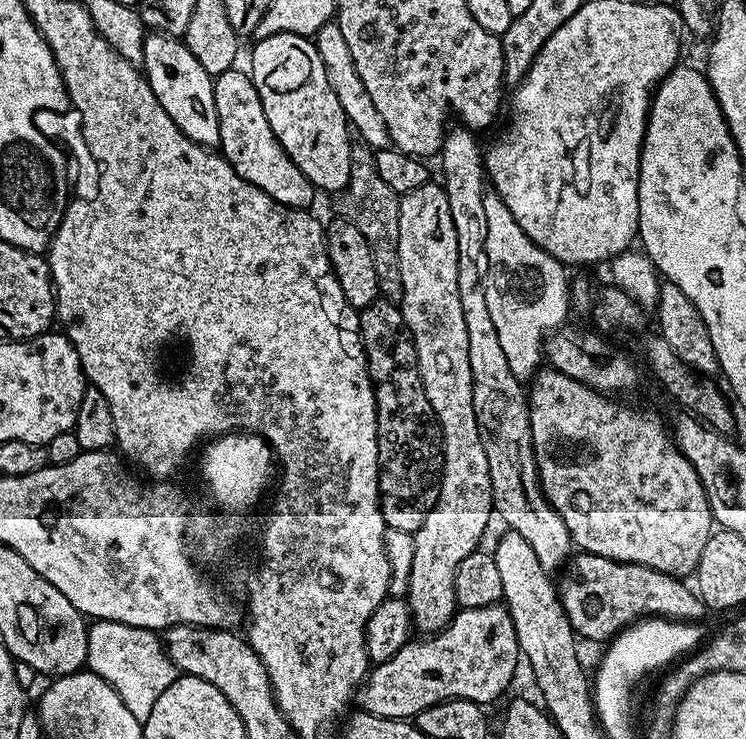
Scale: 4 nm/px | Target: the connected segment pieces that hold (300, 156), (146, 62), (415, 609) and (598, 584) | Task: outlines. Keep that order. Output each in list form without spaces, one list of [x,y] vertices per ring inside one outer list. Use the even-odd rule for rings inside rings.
[[[274,34],[253,45],[250,75],[278,142],[316,189],[325,188],[333,194],[345,191],[352,161],[350,125],[338,98],[334,98],[334,90],[330,90],[330,82],[326,82],[315,43],[298,34]]]
[[[148,34],[144,38],[142,71],[148,80],[158,106],[170,114],[170,122],[203,148],[215,149],[220,142],[218,110],[214,106],[214,78],[187,48],[183,39],[163,34]]]
[[[429,182],[418,186],[418,190],[410,190],[400,196],[400,217],[398,218],[398,258],[400,259],[400,273],[402,274],[402,294],[404,295],[399,310],[404,315],[406,326],[410,330],[412,340],[416,343],[416,361],[422,374],[422,382],[426,390],[426,398],[430,398],[430,406],[436,415],[436,423],[440,426],[442,437],[442,455],[444,466],[440,477],[440,496],[436,499],[436,505],[426,514],[426,522],[414,533],[414,566],[410,570],[410,582],[408,583],[408,594],[406,601],[411,612],[411,623],[421,628],[421,633],[435,634],[451,622],[453,616],[458,611],[456,600],[456,571],[460,563],[477,551],[480,547],[482,532],[486,528],[487,519],[493,514],[492,507],[492,487],[490,486],[490,466],[486,463],[486,450],[482,450],[482,438],[478,434],[478,422],[474,414],[474,402],[472,401],[472,375],[470,374],[470,342],[466,338],[466,318],[462,318],[462,298],[458,298],[458,234],[454,230],[454,218],[450,218],[450,202],[448,195],[444,193],[443,187],[439,183]]]
[[[577,551],[571,557],[570,567],[563,573],[564,581],[558,584],[558,599],[568,615],[568,621],[577,637],[588,640],[611,641],[624,628],[645,617],[664,617],[667,620],[700,622],[706,615],[703,600],[695,587],[687,588],[683,579],[667,576],[653,568],[638,566],[637,564],[620,564],[617,560],[610,560],[595,556],[589,552]]]

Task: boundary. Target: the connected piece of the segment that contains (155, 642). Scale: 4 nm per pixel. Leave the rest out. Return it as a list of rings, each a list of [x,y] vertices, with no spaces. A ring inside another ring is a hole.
[[[96,620],[88,629],[87,671],[100,675],[117,691],[131,714],[141,722],[150,718],[154,702],[176,681],[178,669],[165,652],[161,637],[151,628],[126,626],[113,620]]]

